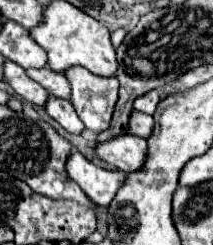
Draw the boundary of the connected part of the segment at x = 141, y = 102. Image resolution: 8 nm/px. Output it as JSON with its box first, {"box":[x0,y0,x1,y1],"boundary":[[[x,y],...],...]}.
{"box":[133,89,161,115],"boundary":[[[153,89],[153,91],[149,91],[147,95],[137,97],[135,103],[133,103],[133,107],[135,107],[137,111],[143,111],[143,113],[151,113],[151,115],[153,115],[153,111],[155,111],[155,107],[157,107],[159,101],[161,101],[161,97],[159,97],[157,89]]]}

